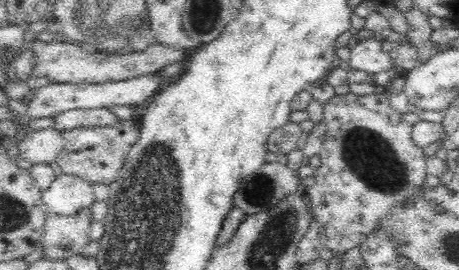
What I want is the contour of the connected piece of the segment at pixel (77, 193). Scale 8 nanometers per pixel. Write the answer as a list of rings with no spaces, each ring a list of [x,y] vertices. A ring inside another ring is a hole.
[[[65,174],[56,176],[56,180],[42,191],[41,199],[50,212],[64,217],[89,208],[96,201],[91,183]]]

